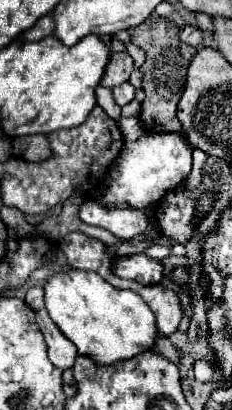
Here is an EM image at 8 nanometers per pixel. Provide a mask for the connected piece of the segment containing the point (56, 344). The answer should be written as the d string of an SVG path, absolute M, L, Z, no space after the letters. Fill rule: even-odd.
M46 309L36 311L36 321L42 327L42 333L46 337L46 345L48 345L48 355L50 361L62 369L70 369L74 365L74 359L78 355L76 347L72 341L68 341L62 331L52 323L52 319L48 317Z

